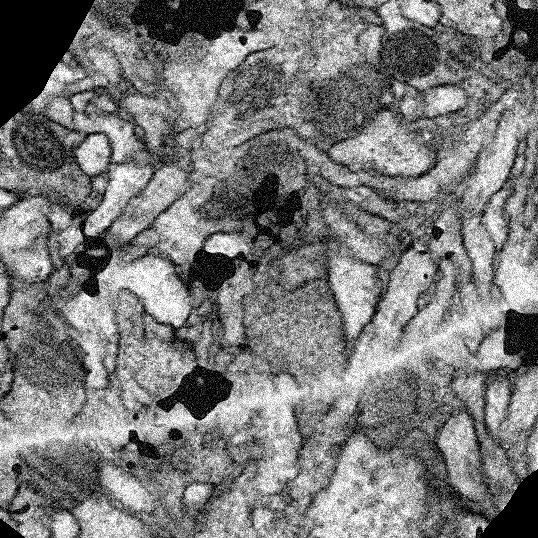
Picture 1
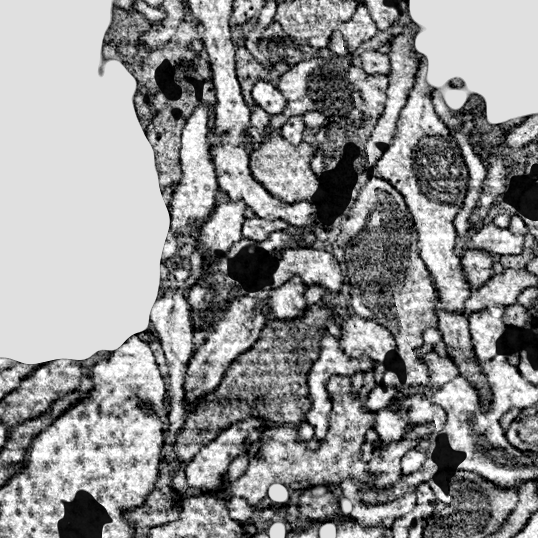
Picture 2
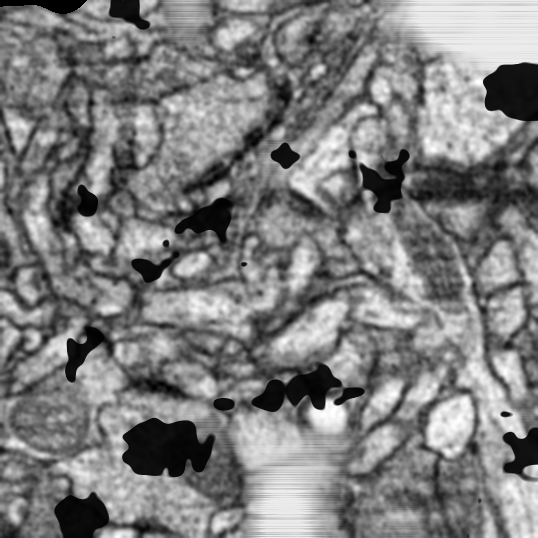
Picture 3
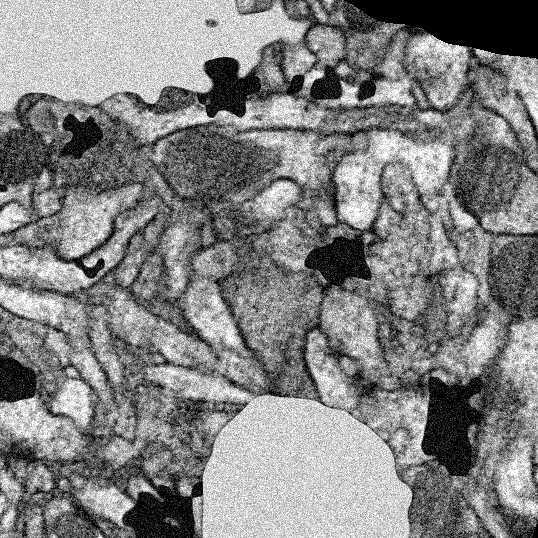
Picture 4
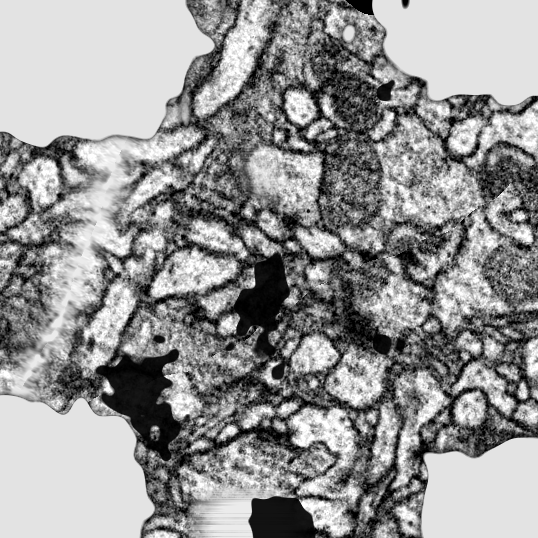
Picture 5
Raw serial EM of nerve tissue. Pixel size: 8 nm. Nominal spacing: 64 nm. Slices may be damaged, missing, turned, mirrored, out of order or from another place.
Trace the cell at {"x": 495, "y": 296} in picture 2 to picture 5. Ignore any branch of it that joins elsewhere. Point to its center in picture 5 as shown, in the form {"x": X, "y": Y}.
{"x": 476, "y": 375}

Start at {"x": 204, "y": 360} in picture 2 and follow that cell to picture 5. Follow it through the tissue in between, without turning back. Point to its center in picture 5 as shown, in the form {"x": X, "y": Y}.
{"x": 196, "y": 270}

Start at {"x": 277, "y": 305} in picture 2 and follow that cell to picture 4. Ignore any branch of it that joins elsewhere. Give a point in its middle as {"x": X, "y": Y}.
{"x": 219, "y": 261}

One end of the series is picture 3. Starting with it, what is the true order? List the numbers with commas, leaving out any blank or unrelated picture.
3, 5, 1, 4, 2

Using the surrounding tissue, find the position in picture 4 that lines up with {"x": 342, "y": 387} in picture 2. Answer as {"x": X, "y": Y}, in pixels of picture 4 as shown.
{"x": 303, "y": 242}

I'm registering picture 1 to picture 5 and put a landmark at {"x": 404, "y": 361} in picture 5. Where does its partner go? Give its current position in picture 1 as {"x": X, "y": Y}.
{"x": 169, "y": 184}

